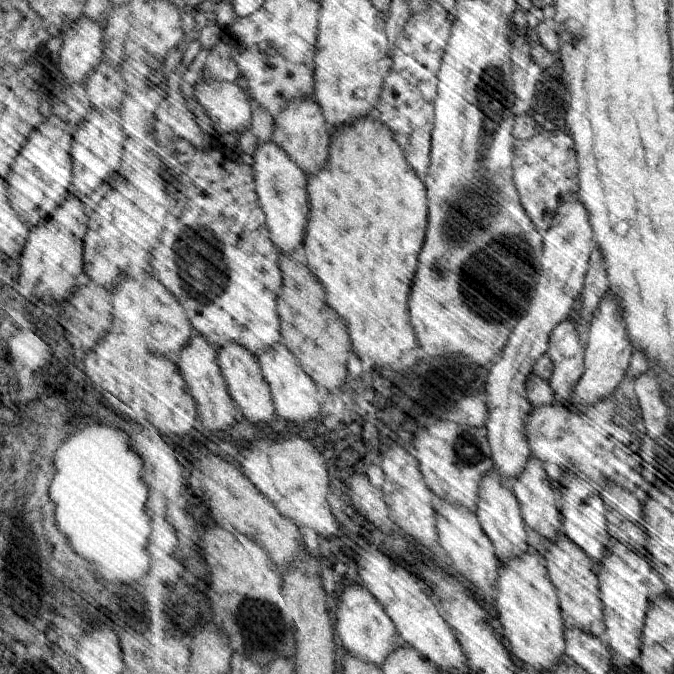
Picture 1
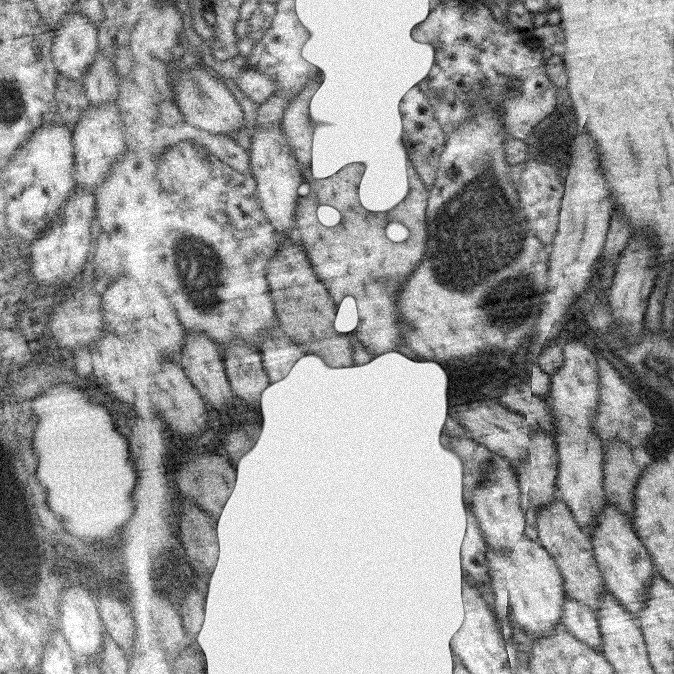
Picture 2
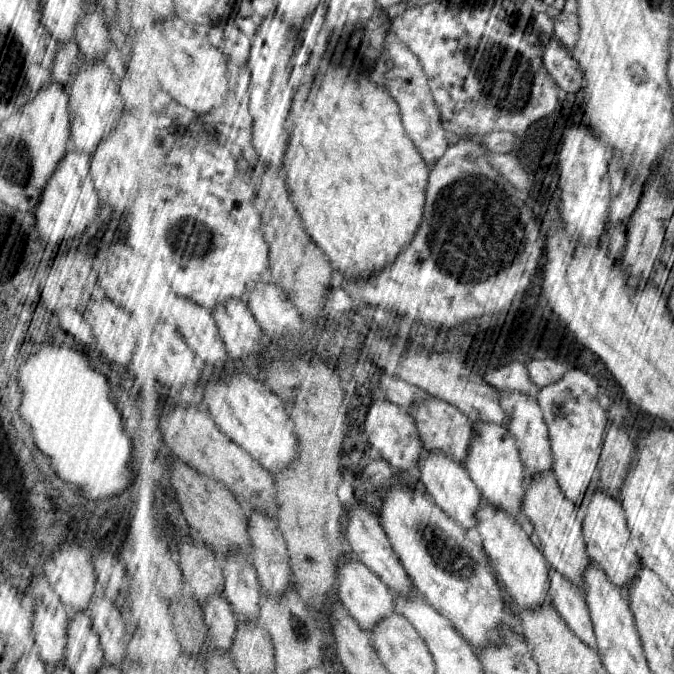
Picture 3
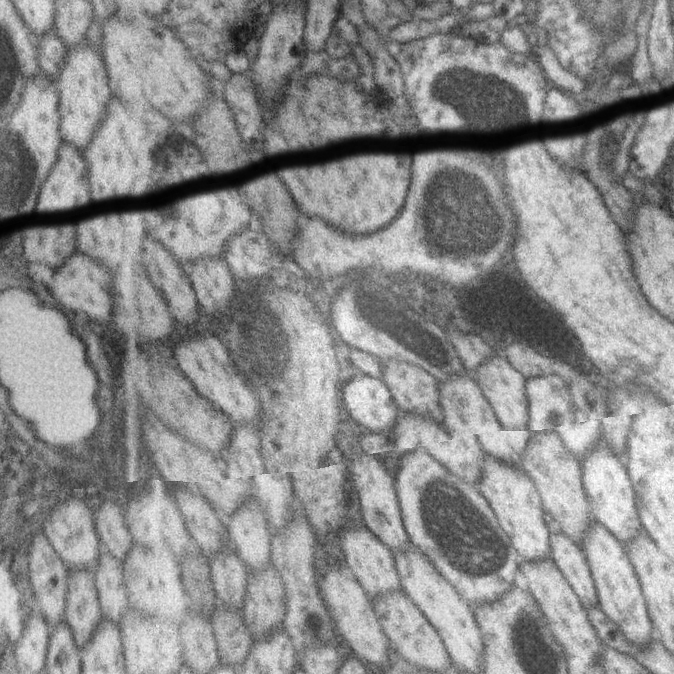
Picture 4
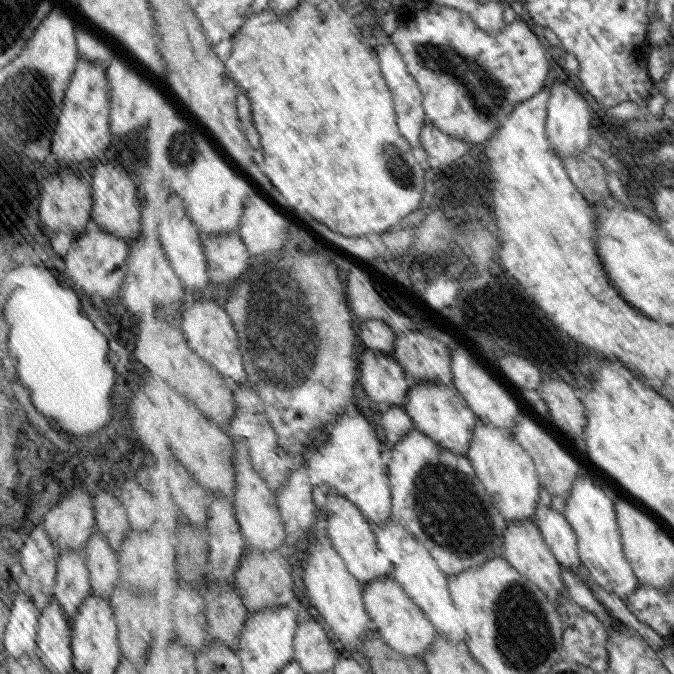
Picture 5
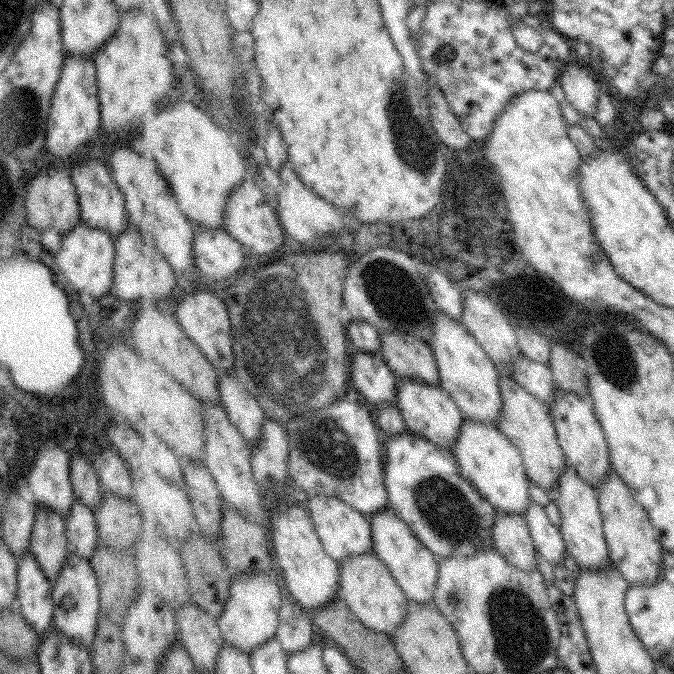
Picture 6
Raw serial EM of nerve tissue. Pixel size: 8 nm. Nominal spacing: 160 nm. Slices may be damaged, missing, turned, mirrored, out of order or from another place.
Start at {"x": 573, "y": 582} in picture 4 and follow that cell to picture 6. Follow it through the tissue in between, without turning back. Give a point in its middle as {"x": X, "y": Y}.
{"x": 549, "y": 540}

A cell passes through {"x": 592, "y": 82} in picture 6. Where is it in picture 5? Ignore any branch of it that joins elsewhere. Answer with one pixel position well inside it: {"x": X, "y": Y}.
{"x": 569, "y": 117}

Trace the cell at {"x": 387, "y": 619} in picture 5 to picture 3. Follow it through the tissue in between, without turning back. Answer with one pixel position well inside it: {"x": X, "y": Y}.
{"x": 408, "y": 659}

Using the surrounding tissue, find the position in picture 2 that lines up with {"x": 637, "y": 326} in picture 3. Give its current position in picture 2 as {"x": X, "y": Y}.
{"x": 638, "y": 314}

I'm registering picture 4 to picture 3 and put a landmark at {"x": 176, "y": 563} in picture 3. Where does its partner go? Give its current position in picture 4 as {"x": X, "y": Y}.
{"x": 186, "y": 551}

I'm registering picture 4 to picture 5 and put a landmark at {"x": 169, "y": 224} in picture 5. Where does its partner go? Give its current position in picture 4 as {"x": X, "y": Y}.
{"x": 147, "y": 223}

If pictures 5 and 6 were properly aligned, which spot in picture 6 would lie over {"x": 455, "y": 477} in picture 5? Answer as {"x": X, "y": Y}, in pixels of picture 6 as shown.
{"x": 453, "y": 494}

